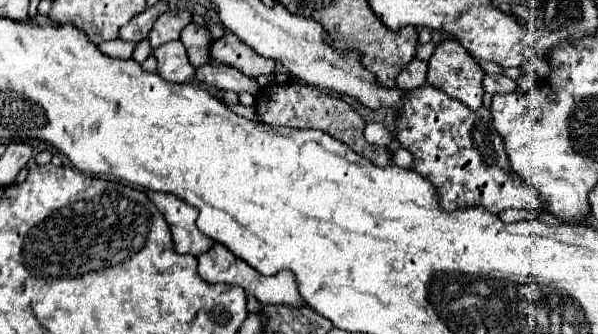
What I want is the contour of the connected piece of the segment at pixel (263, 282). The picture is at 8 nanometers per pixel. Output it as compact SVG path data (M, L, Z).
M213 243L213 247L207 253L201 253L197 257L199 261L199 275L203 281L207 283L227 283L227 285L239 285L243 287L247 293L253 293L261 303L265 305L279 305L279 303L287 303L287 305L305 305L303 299L299 299L299 293L295 291L295 277L291 275L291 271L279 271L277 275L265 277L259 271L255 271L251 265L247 265L243 259L235 257L225 245L221 243Z

